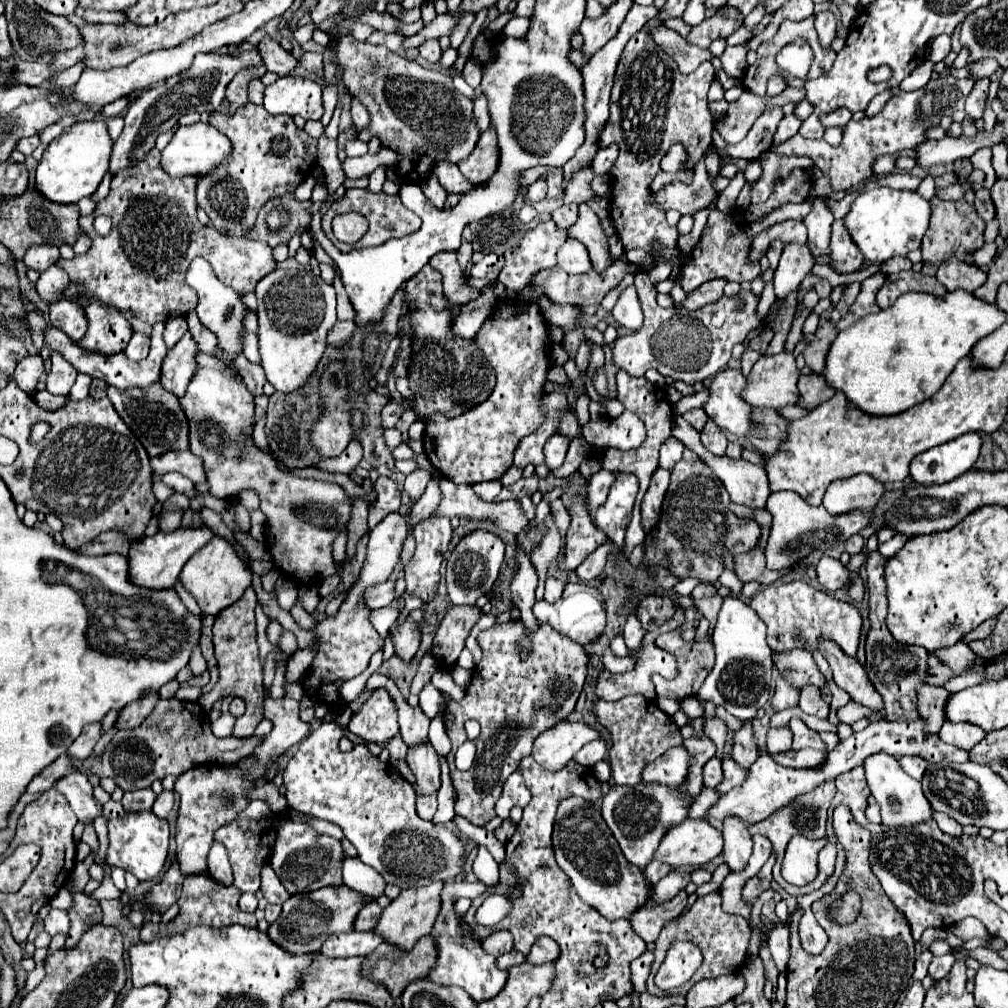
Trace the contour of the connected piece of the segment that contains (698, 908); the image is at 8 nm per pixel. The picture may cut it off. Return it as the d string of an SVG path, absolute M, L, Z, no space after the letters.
M708 893L706 897L696 899L696 903L692 905L692 909L684 917L678 917L674 921L666 923L666 927L659 934L653 951L654 963L652 963L652 971L650 971L650 977L648 977L648 993L658 995L658 997L668 995L668 991L662 991L660 987L654 985L654 973L660 969L660 965L664 961L664 955L672 947L674 941L690 941L690 943L696 943L698 949L704 955L704 961L698 967L698 971L694 973L694 977L686 985L678 989L679 993L677 994L685 997L690 987L694 983L702 981L702 979L714 979L714 977L720 977L720 975L730 975L734 971L740 971L742 965L746 963L746 949L748 949L748 943L750 943L750 935L752 935L752 931L750 931L748 923L744 921L744 917L728 915L728 913L724 913L720 909L720 893Z

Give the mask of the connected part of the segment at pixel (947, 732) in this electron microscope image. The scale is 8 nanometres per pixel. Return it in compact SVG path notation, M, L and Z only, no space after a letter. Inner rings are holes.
M944 723L940 729L940 739L948 745L954 745L958 749L966 749L970 751L976 743L980 743L984 739L984 731L976 725L968 725L968 723Z

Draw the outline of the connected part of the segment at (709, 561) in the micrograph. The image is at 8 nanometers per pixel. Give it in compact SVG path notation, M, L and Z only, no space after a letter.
M684 449L682 459L676 463L676 467L672 469L672 475L670 475L670 489L668 489L666 501L662 505L662 517L660 517L658 529L644 541L644 563L660 565L660 567L670 565L670 573L678 575L680 579L698 577L698 579L706 579L706 581L718 581L718 577L724 569L720 553L722 551L730 551L732 555L746 553L756 547L758 539L760 539L760 527L756 525L756 521L738 519L730 511L730 497L728 497L722 481L718 481L718 477L714 477L710 467L704 461L700 461L700 457L696 453L692 453L690 449Z

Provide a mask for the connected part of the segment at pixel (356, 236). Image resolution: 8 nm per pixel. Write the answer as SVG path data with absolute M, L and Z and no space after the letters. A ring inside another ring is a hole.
M344 213L337 215L332 221L333 233L342 243L356 243L368 231L368 221L358 213Z

